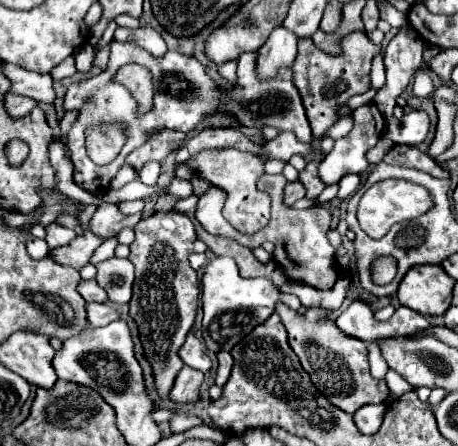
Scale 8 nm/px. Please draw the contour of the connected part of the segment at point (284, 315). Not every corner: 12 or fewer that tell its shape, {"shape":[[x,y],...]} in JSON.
{"shape":[[279,313],[313,385],[349,415],[389,397],[367,345],[319,323]]}

